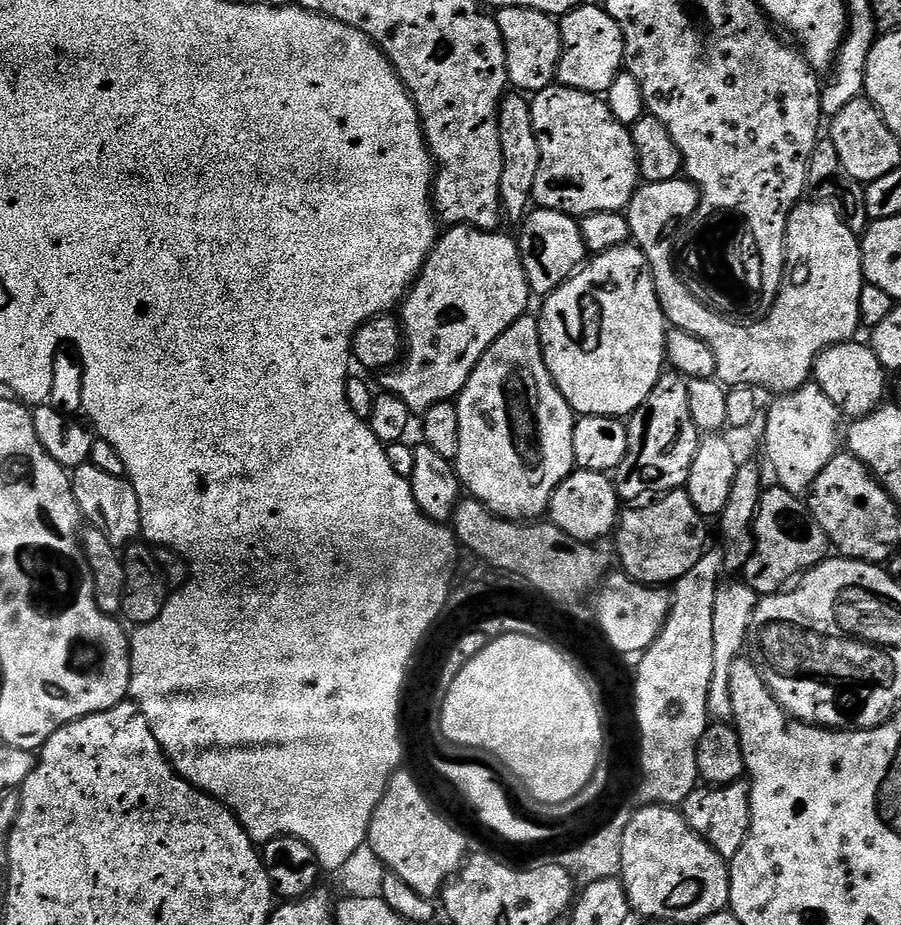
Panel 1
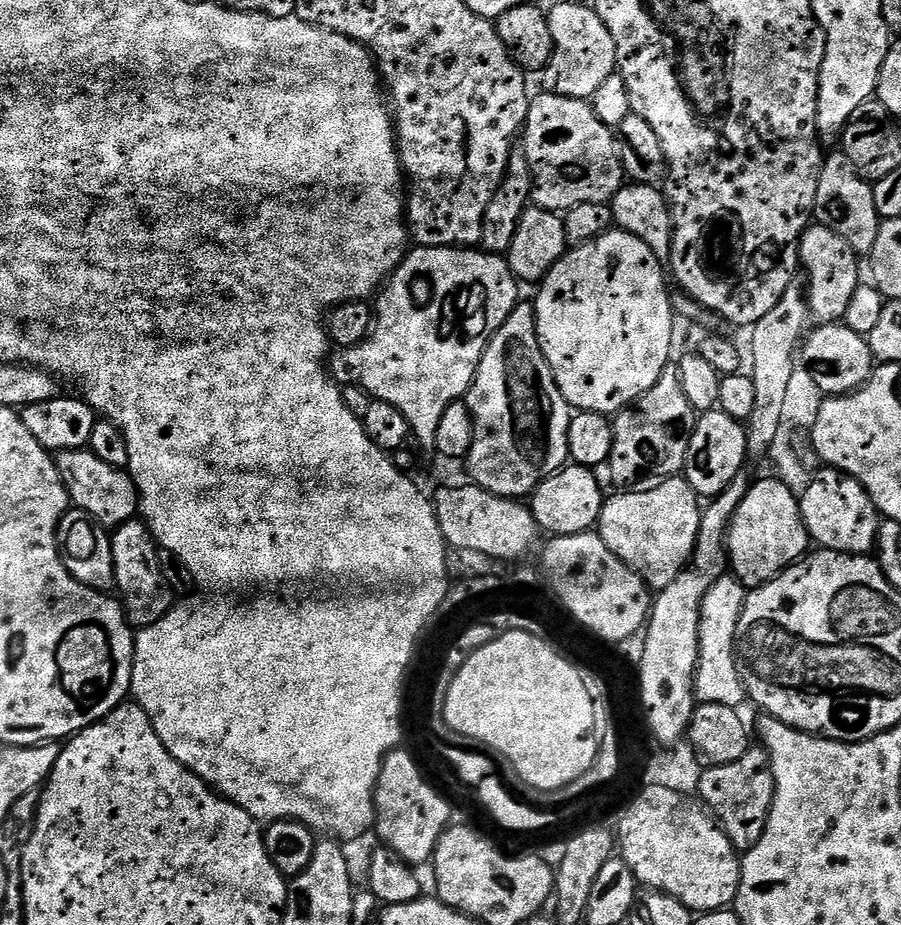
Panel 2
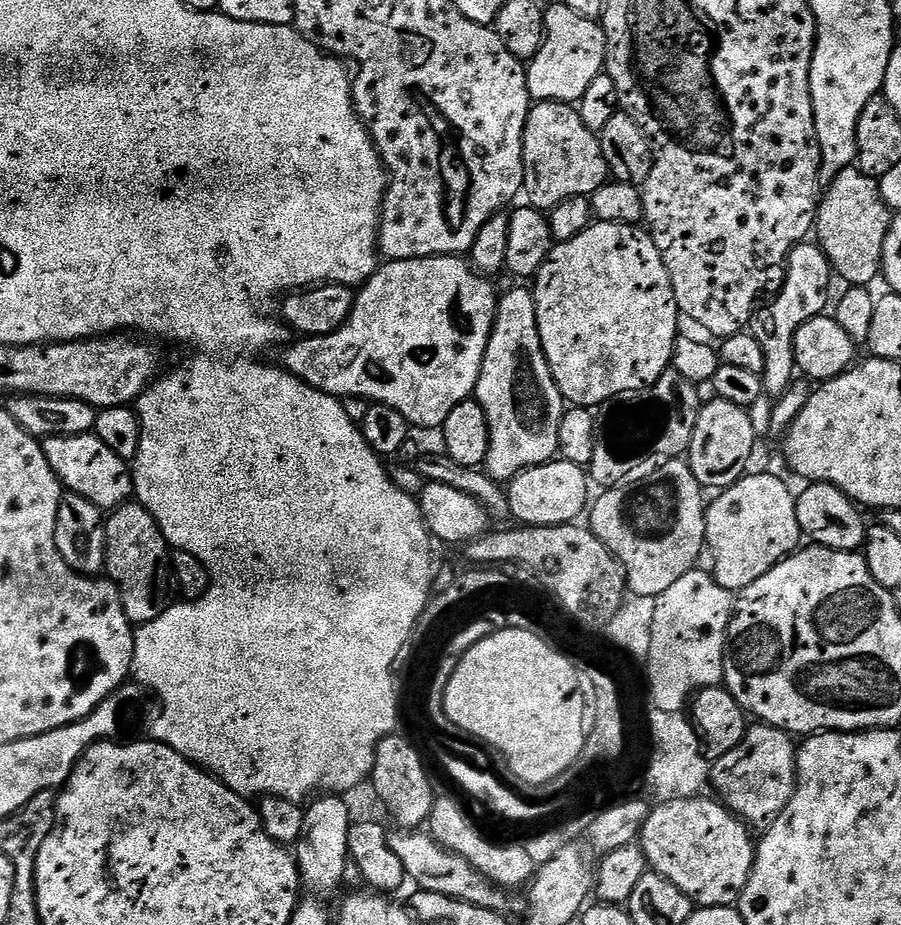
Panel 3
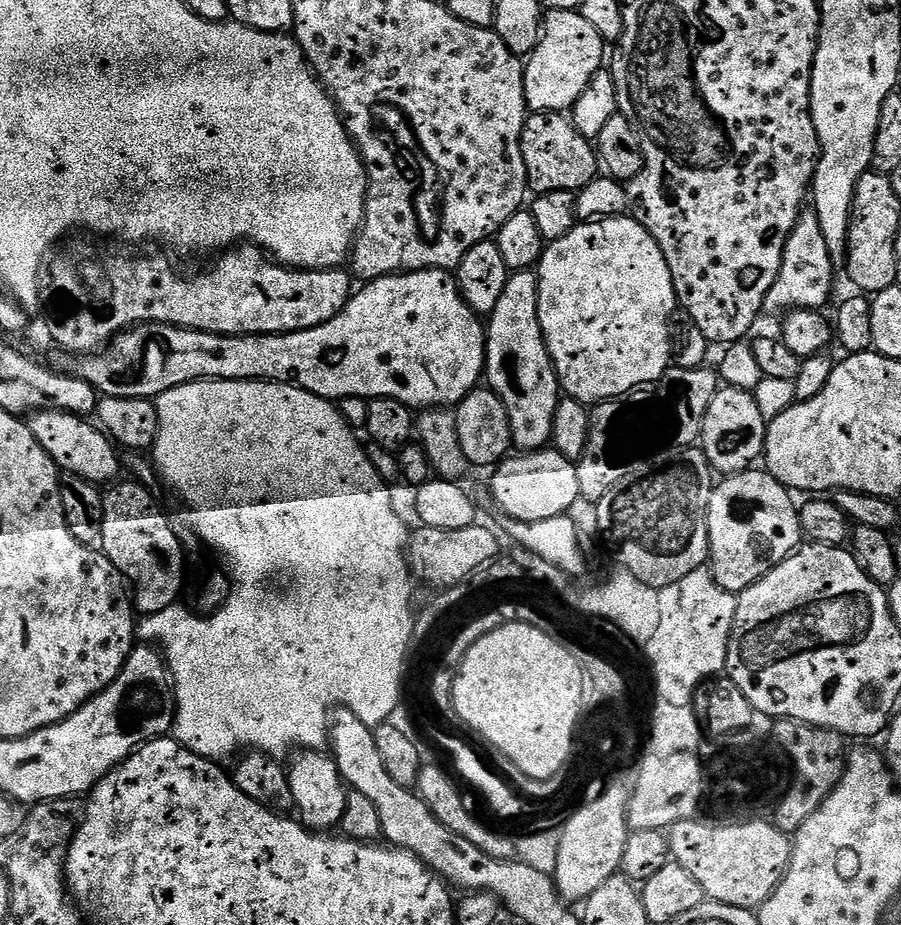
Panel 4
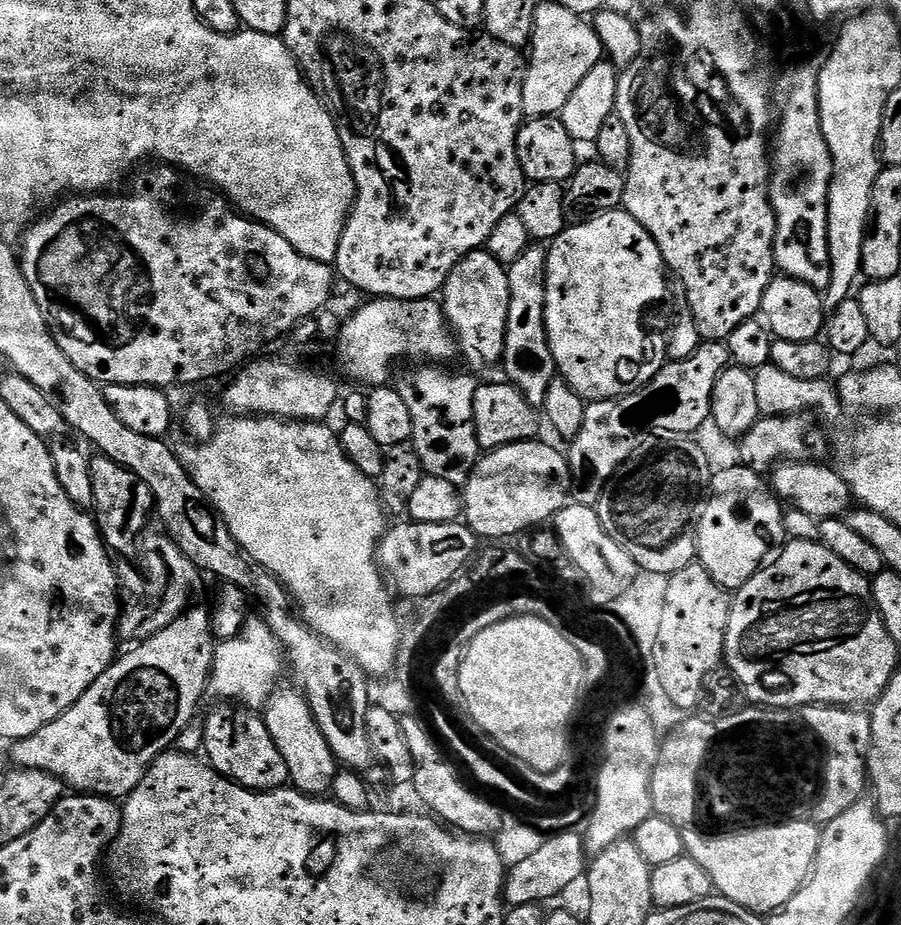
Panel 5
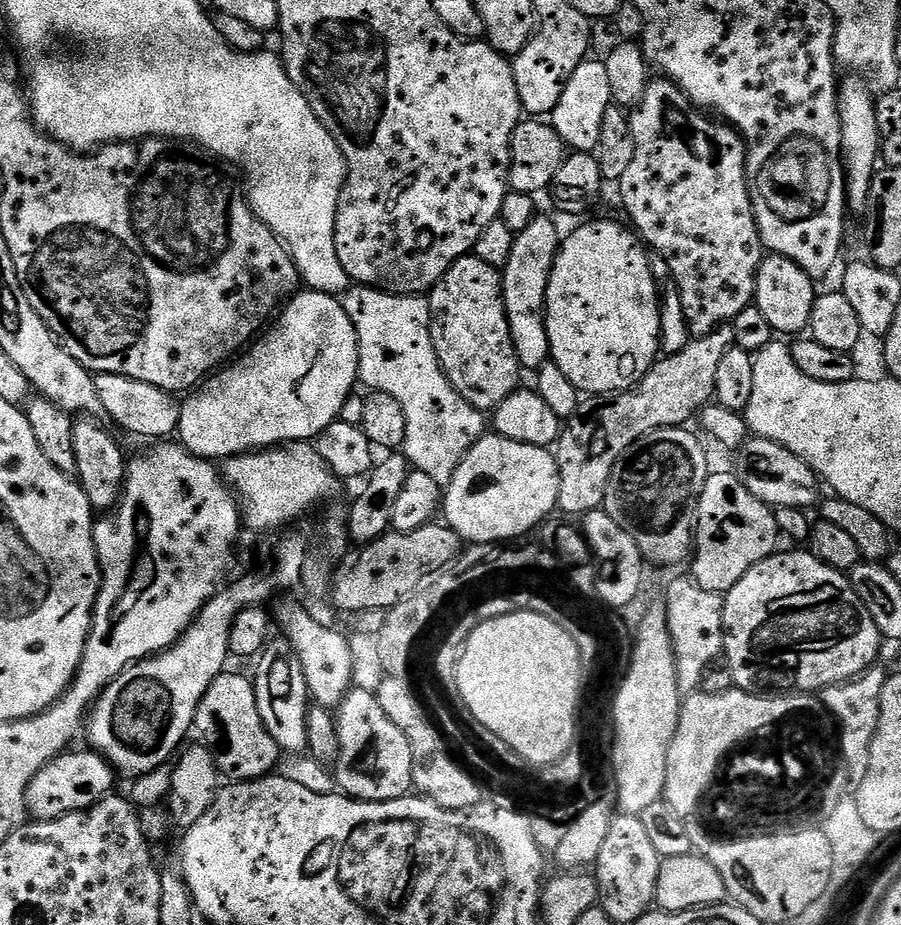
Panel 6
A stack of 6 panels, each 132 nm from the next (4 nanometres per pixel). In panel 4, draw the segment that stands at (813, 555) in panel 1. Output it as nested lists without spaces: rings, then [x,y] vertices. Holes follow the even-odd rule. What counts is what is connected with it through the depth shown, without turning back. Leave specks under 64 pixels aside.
[[[749,470],[747,472],[738,472],[735,476],[724,476],[721,484],[718,483],[713,487],[710,498],[708,499],[708,555],[710,557],[710,571],[712,577],[718,582],[718,586],[722,586],[727,592],[735,592],[737,594],[744,591],[754,582],[758,582],[763,576],[769,572],[771,568],[775,568],[777,564],[783,562],[786,557],[792,555],[802,544],[802,533],[800,530],[800,513],[798,504],[795,504],[793,493],[785,488],[783,484],[772,477],[766,470]]]

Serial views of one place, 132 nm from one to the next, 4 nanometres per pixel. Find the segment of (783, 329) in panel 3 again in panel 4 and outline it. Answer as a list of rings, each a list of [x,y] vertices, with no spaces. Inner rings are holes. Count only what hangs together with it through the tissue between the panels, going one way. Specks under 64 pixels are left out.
[[[801,211],[798,222],[786,242],[778,278],[768,291],[767,311],[787,314],[797,308],[823,309],[823,304],[832,292],[832,271],[834,265],[830,258],[830,250],[826,250],[826,238],[822,238],[822,226],[818,226],[815,211]]]

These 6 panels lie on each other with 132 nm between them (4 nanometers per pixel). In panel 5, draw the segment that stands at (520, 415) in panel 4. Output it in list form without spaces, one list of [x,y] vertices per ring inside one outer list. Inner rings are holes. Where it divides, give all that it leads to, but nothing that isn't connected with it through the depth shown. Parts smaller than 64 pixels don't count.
[[[530,246],[518,258],[518,262],[507,265],[510,278],[510,314],[506,318],[506,340],[502,369],[507,383],[521,392],[526,402],[533,406],[543,405],[546,390],[552,380],[557,379],[556,363],[548,345],[548,335],[544,325],[544,272],[548,268],[548,248]]]

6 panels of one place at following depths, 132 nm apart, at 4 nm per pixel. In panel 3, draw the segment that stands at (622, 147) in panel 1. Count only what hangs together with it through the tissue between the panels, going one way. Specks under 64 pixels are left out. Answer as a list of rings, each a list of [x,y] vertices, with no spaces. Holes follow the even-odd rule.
[[[536,102],[528,109],[528,121],[524,127],[524,171],[526,196],[532,199],[529,200],[531,207],[541,210],[551,210],[557,204],[575,196],[591,197],[610,176],[597,133],[588,129],[573,105],[551,102]]]

